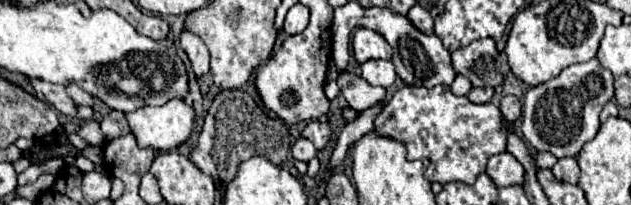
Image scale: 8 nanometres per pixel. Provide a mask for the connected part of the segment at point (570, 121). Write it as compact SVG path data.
M596 58L588 60L588 62L582 62L582 64L572 64L568 68L564 68L560 72L560 76L540 84L540 86L534 86L526 92L524 96L524 106L522 106L522 134L524 138L534 146L536 152L550 152L554 154L556 158L568 158L568 156L578 156L578 152L582 150L582 146L592 140L600 128L600 112L602 112L602 106L612 100L614 96L614 86L612 86L614 78L610 74L610 70L602 68L598 64Z

